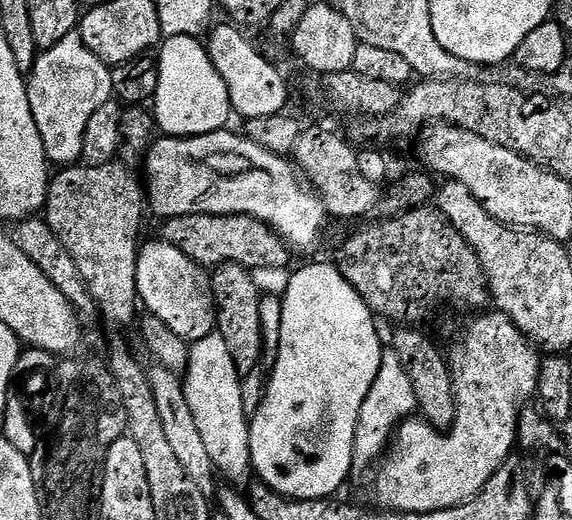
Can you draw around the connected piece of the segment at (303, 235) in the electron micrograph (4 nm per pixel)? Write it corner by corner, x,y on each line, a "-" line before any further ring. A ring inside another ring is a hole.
224,128
192,138
156,137
145,159
145,198
150,209
152,206
163,220
190,214
248,214
273,227
288,247
296,251
313,249
323,234
323,225
329,222
323,201
284,155
265,149
242,133
230,134
229,131

